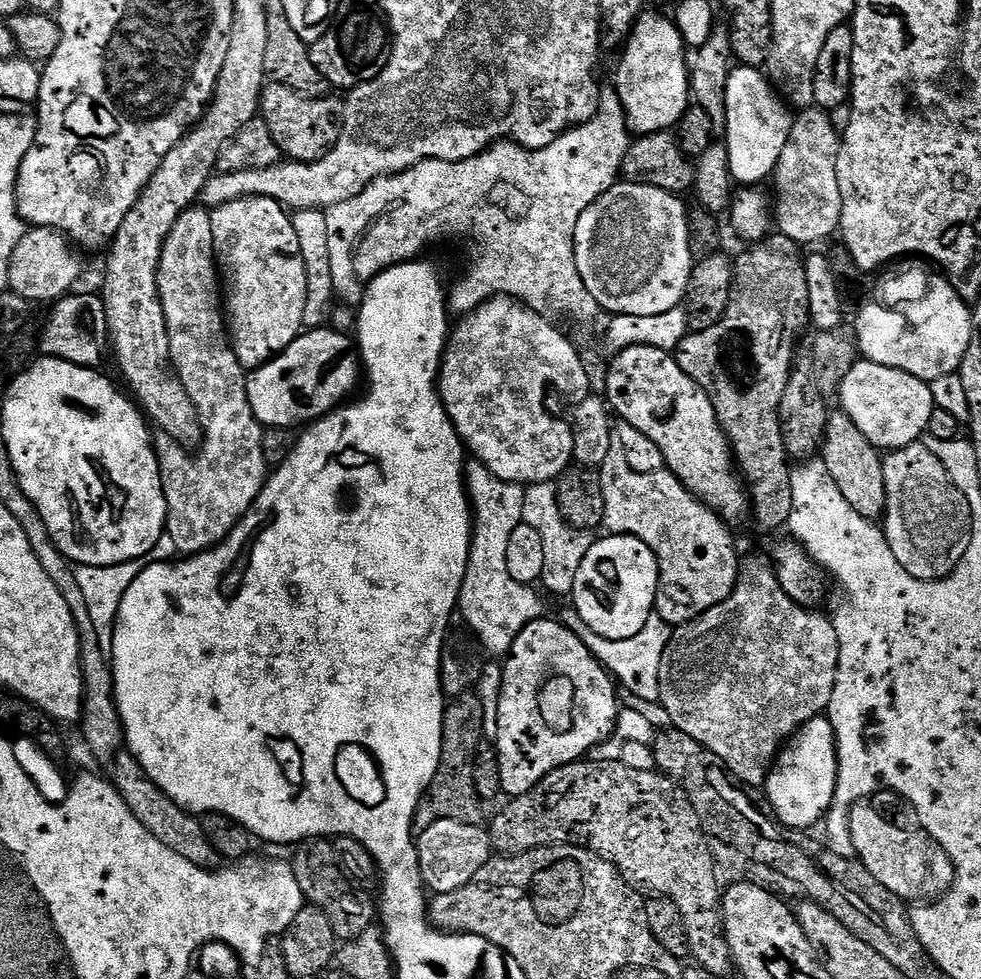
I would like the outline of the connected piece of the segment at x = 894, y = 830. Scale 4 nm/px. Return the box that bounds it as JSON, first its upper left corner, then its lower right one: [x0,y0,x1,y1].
[849,790,955,904]

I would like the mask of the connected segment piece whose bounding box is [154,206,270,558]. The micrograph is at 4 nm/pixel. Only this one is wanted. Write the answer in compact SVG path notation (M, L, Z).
M192 206L183 212L166 238L160 259L160 297L170 334L172 364L180 375L186 394L190 394L190 402L194 402L196 416L204 430L203 441L195 454L169 436L160 434L154 440L162 490L168 507L166 535L174 538L177 553L184 558L217 548L232 533L237 522L250 511L270 476L268 460L264 457L266 429L256 421L248 397L246 369L238 362L226 331L226 316L222 311L222 280L218 275L214 246L216 230L213 217L211 220L208 215L209 209L204 206Z

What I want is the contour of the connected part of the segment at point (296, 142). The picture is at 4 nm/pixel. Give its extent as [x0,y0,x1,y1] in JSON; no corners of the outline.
[259,83,342,164]

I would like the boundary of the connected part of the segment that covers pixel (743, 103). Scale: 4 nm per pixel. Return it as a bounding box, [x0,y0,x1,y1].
[724,67,793,186]

